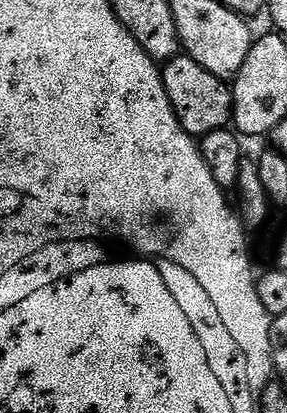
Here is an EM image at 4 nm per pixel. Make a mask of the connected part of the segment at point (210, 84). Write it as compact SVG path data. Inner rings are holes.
M184 54L165 63L162 75L172 109L189 136L203 138L211 132L219 132L229 127L232 118L232 90L225 81L217 79L211 69L201 67Z

